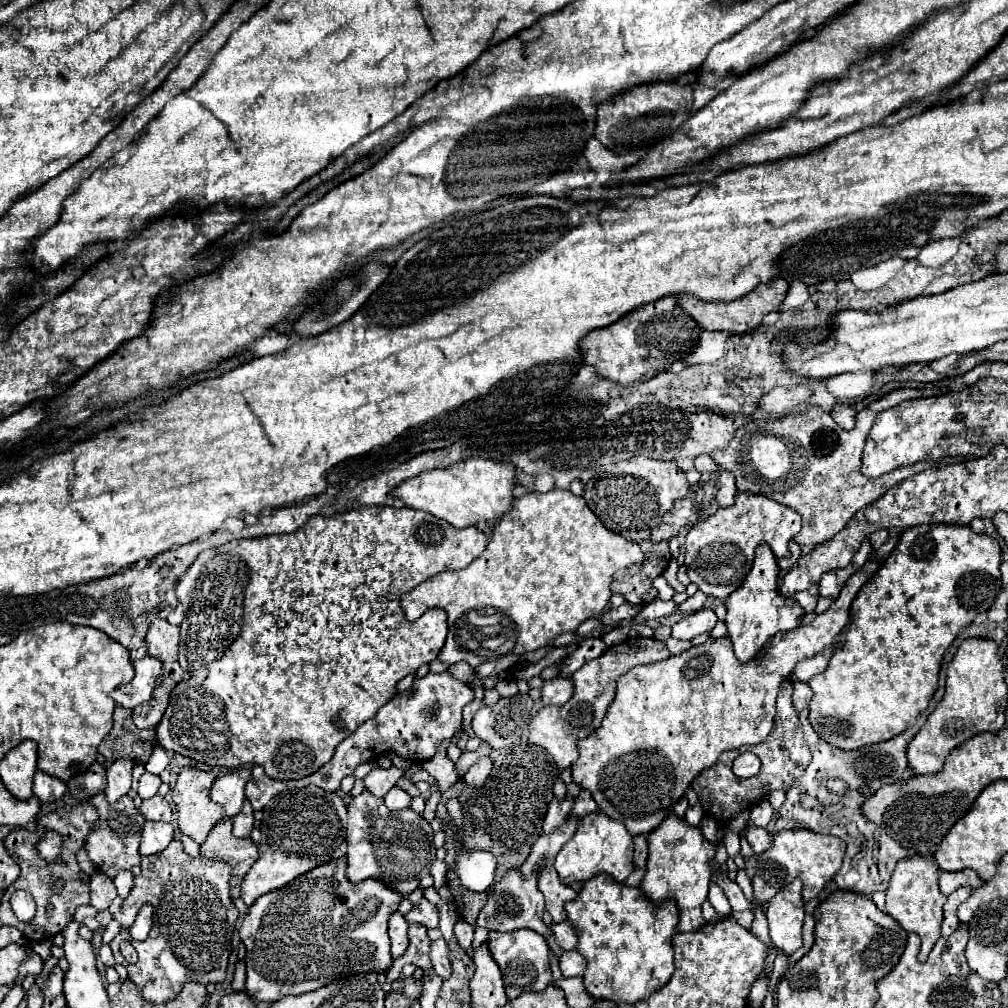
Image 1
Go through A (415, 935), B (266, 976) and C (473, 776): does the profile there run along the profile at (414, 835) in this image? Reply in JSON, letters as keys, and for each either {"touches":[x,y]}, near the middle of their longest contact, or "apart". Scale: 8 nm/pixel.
{"A":"apart","B":{"touches":[370,877]},"C":"apart"}

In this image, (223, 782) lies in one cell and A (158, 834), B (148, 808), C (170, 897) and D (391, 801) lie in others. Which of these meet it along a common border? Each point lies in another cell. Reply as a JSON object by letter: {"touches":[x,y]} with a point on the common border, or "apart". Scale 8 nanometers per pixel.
{"A":"apart","B":"apart","C":"apart","D":"apart"}

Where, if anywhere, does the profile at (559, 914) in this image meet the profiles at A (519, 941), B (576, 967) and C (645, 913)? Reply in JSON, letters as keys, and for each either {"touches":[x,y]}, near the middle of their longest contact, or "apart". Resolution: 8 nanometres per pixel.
{"A":"apart","B":"apart","C":{"touches":[565,908]}}

